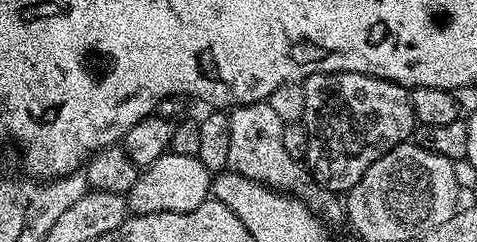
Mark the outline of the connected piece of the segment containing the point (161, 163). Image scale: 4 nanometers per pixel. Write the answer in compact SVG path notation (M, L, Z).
M167 151L164 156L157 158L148 168L140 171L137 182L125 193L127 211L131 216L145 214L185 214L189 210L197 210L212 195L211 181L213 173L202 164L198 158L186 157Z

